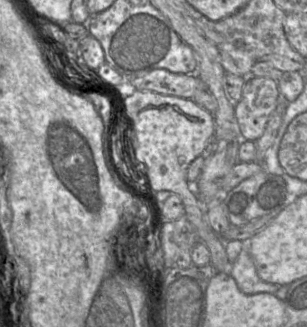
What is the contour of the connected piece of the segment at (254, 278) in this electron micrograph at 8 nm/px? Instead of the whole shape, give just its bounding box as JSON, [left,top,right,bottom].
[231,242,280,294]

